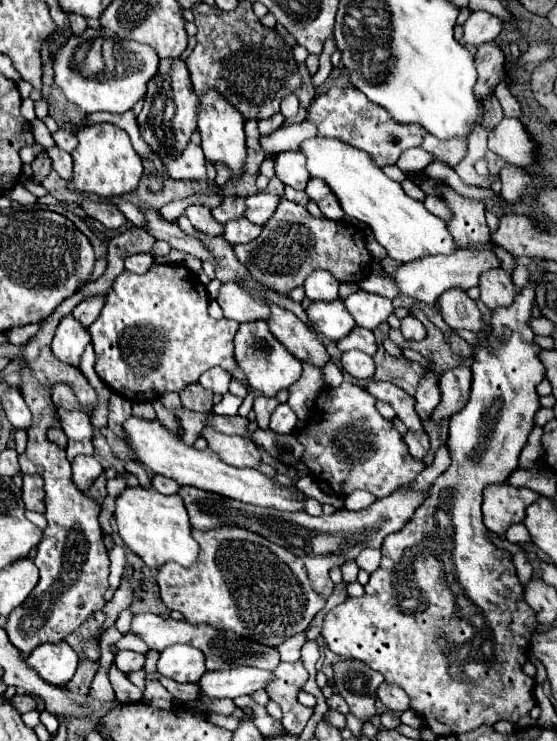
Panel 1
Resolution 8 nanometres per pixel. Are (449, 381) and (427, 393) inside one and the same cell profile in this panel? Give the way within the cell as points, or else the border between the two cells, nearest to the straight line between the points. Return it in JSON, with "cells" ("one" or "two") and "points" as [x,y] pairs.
{"cells":"two","points":[[430,419],[430,416],[433,414],[433,411],[435,410],[435,407],[437,407],[441,400],[440,391],[438,388],[437,375]]}

